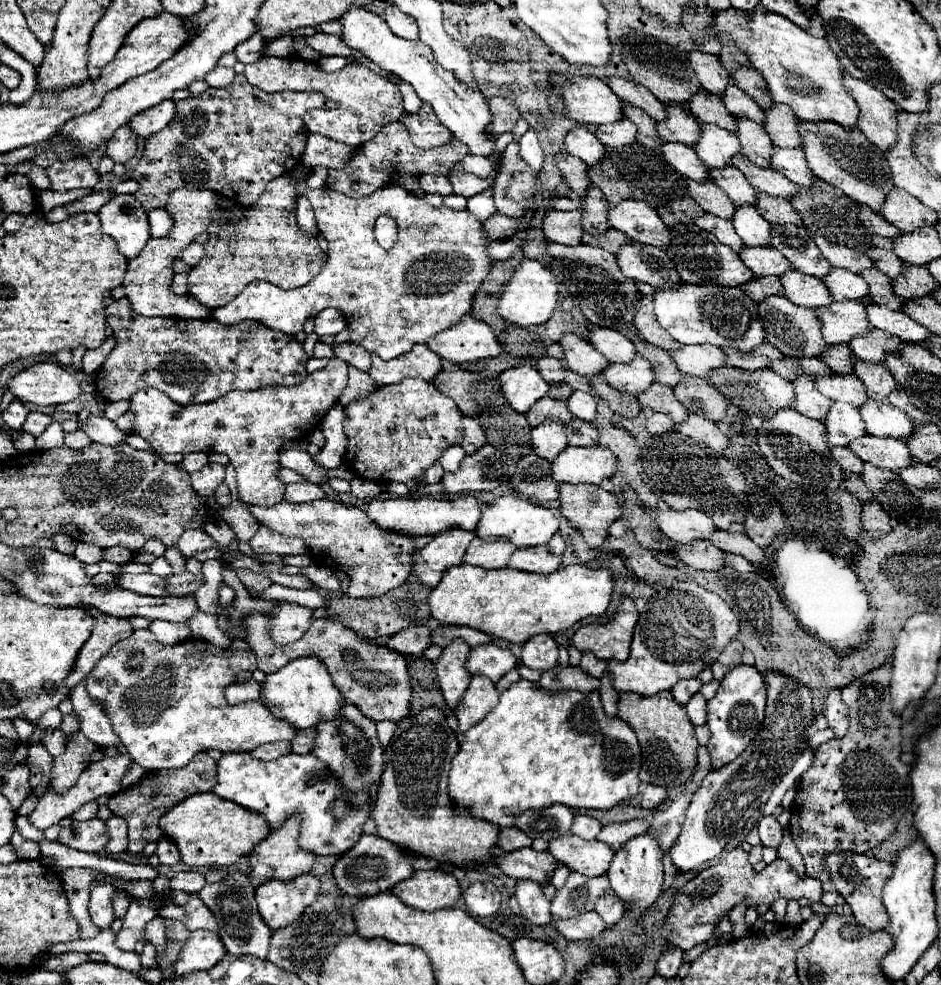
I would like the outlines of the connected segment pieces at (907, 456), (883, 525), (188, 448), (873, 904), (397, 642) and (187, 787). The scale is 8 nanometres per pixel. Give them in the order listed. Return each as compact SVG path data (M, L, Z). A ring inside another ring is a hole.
M865 435L863 439L851 443L849 449L865 463L871 463L879 469L887 469L893 473L909 465L915 465L915 459L907 443L899 443L895 439L879 439L875 435Z
M865 503L863 529L867 529L867 533L873 539L879 539L879 537L893 531L889 525L889 515L883 511L883 507L879 503Z
M331 359L329 365L321 371L315 371L307 375L307 379L299 387L263 387L259 391L231 391L225 397L219 397L217 401L203 403L203 405L191 405L183 407L179 403L173 403L155 389L141 389L135 393L129 401L129 411L135 413L133 433L147 439L155 453L225 453L231 461L231 465L237 471L237 487L239 497L249 505L275 505L283 499L285 485L277 479L279 469L279 449L283 443L293 439L305 439L313 429L317 429L325 413L339 401L341 391L347 385L347 363L341 359Z
M847 851L847 853L839 853L839 855L831 855L831 859L827 861L827 871L829 871L831 881L835 883L837 891L851 905L855 919L863 927L867 927L869 931L881 931L889 925L889 915L881 901L881 889L883 889L885 881L893 875L893 865L875 861L873 857L867 857L867 855L855 855L855 853Z
M413 625L413 627L401 629L393 637L389 637L387 647L391 651L397 651L403 657L421 657L421 653L431 645L429 633L431 633L431 627Z
M199 753L199 755L195 755L193 763L189 763L187 767L183 767L179 771L149 771L139 783L111 795L107 807L113 811L113 815L127 821L127 829L129 829L127 851L141 853L145 843L159 841L159 827L155 827L155 823L159 821L159 815L163 815L163 811L175 807L179 801L187 799L189 795L211 791L217 783L215 767L217 767L217 763L213 763L213 759L207 753Z

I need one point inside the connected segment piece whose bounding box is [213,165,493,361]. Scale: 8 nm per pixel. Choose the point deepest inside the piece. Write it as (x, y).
(391, 300)

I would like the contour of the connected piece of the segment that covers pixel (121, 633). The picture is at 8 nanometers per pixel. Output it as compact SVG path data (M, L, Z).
M87 609L87 611L97 619L97 625L93 627L91 637L83 645L71 675L67 677L69 689L73 689L79 681L83 681L85 675L91 673L91 669L97 665L97 661L101 657L105 657L117 641L127 639L133 633L133 625L129 619L115 619L115 617L103 615L101 611L95 611L95 609Z

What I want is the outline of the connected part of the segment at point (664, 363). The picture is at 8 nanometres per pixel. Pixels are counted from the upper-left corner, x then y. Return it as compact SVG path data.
M635 341L635 347L637 347L639 355L643 355L643 357L653 361L653 365L655 365L655 379L659 383L669 385L669 387L675 387L675 385L681 383L683 373L679 373L679 369L677 369L675 361L671 359L671 355L667 355L665 351L661 351L661 349L657 349L657 347L649 345L649 343L641 345L641 341Z

